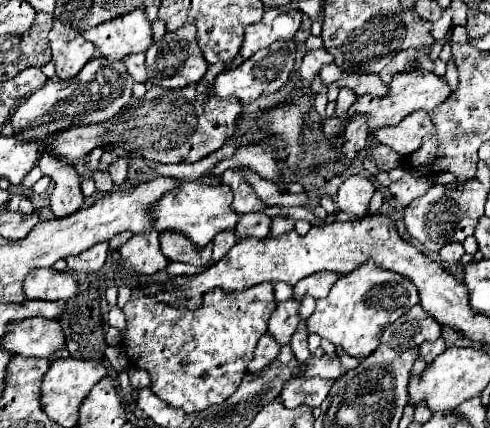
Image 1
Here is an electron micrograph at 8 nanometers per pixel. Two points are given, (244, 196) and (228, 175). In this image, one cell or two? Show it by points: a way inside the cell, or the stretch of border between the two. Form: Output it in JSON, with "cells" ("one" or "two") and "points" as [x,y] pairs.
{"cells":"one","points":[[238,191]]}

